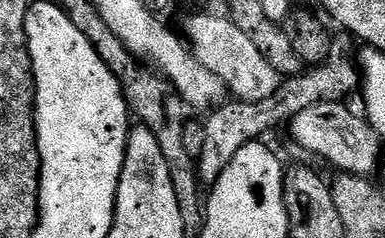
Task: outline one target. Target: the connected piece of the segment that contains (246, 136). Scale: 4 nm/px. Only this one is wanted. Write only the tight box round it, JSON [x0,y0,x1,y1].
[196,33,362,187]

